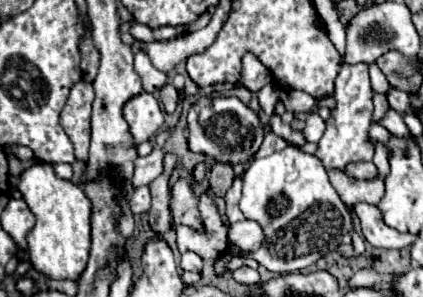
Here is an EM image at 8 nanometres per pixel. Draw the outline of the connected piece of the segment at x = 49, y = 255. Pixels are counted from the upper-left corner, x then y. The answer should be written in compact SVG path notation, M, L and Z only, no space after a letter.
M34 163L20 175L18 191L36 215L36 225L28 233L30 263L50 279L76 279L86 267L90 251L90 199L80 185L60 179L50 163Z

